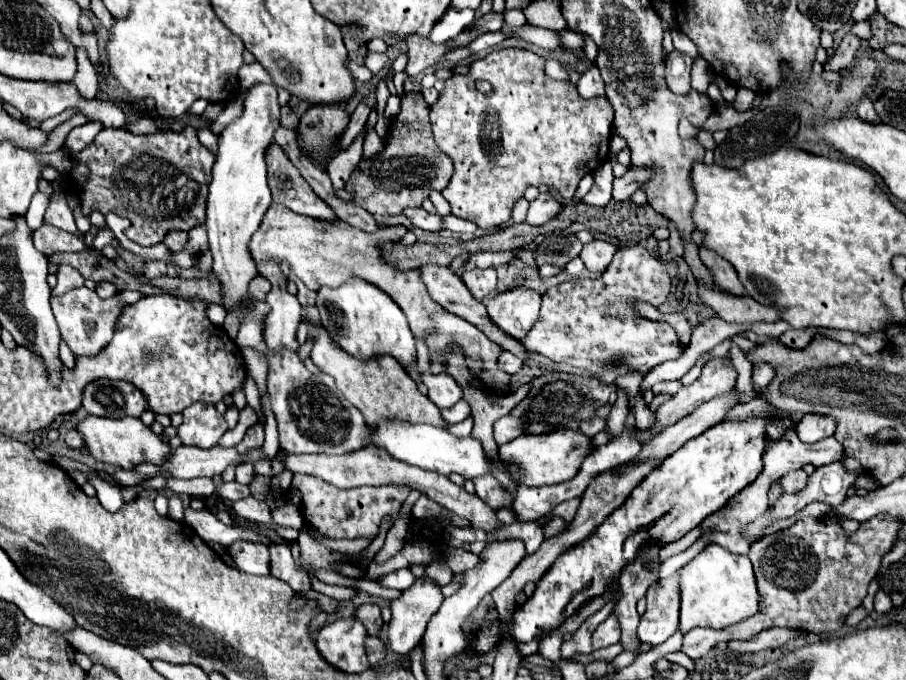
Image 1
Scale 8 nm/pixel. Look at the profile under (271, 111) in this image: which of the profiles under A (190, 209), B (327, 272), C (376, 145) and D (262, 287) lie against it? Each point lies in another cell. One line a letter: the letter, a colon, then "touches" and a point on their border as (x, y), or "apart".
A: touches (208, 190)
B: touches (254, 233)
C: apart
D: touches (249, 284)

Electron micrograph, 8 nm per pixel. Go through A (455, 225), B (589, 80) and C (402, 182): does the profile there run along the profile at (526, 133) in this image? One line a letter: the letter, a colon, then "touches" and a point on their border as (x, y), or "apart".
A: touches (465, 219)
B: touches (586, 97)
C: touches (440, 149)

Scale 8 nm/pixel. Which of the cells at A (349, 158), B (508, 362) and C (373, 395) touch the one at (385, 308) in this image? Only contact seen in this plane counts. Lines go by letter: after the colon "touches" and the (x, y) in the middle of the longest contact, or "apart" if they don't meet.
A: apart
B: apart
C: touches (352, 353)

